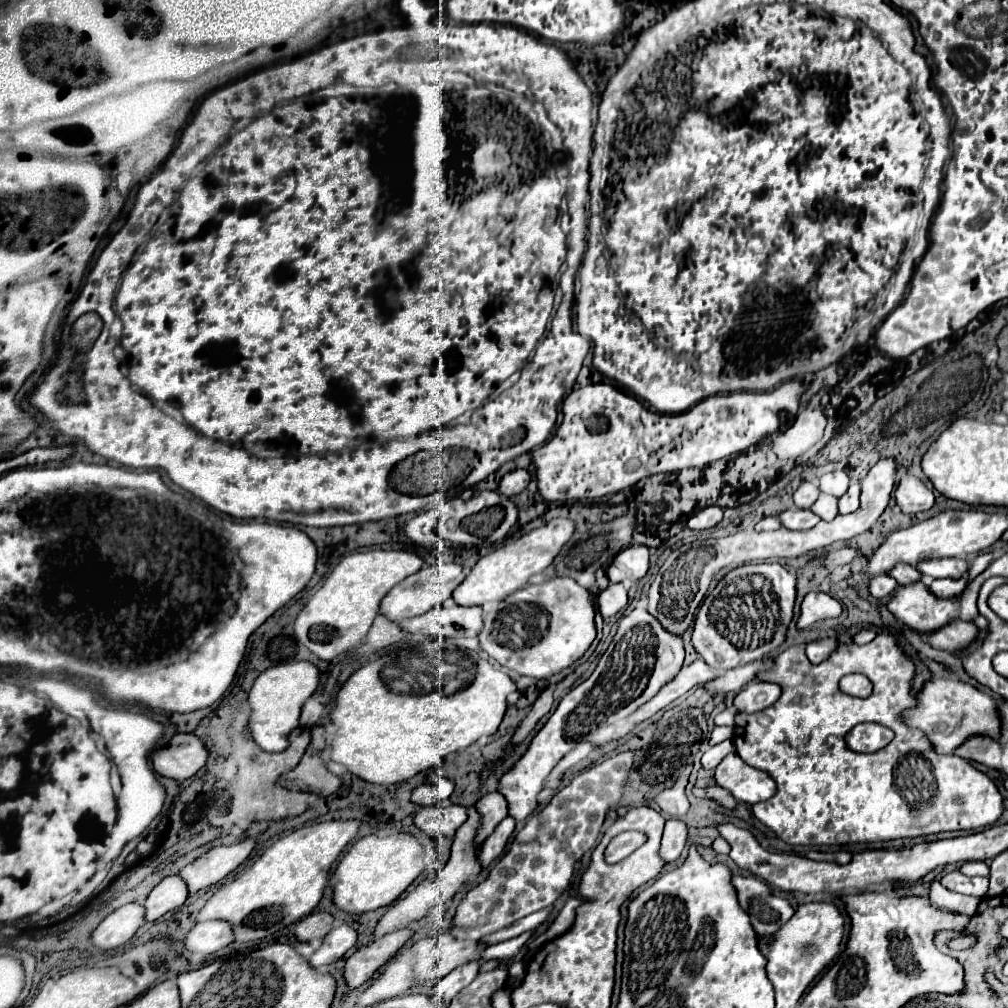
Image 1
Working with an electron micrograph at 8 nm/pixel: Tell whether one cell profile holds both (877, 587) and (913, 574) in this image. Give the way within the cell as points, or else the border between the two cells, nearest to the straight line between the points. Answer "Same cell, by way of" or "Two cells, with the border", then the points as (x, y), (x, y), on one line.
Two cells, with the border (887, 574), (889, 575), (889, 577), (892, 577), (897, 582), (898, 586)

